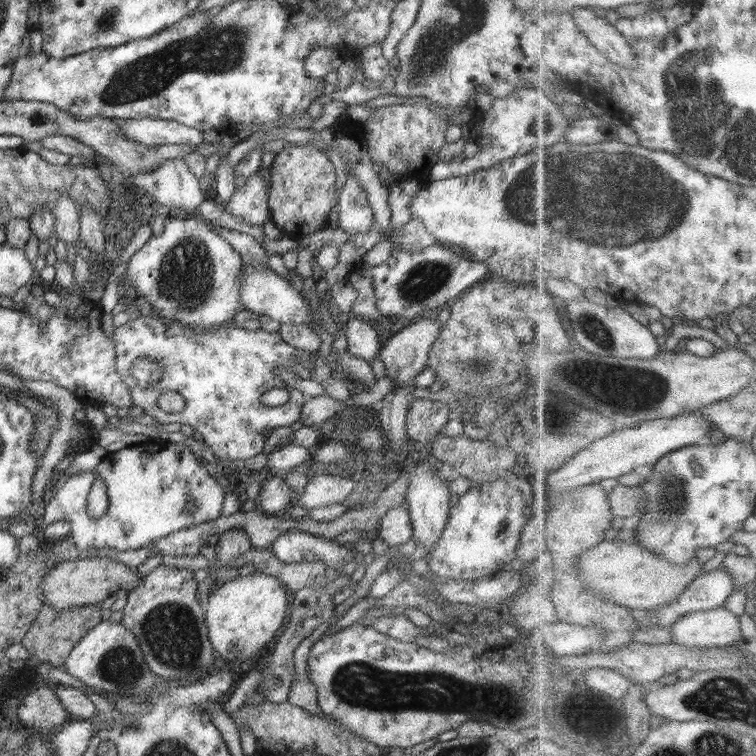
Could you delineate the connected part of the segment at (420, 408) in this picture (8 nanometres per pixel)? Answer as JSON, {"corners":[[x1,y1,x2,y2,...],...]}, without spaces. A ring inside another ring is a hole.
{"corners":[[414,398,408,405,406,434,410,439,428,444,440,431,444,430,444,425,448,420,450,420,448,404,429,398]]}

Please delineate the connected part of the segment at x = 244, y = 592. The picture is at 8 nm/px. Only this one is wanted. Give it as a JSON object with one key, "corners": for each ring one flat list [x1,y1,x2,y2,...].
{"corners":[[256,571,238,576,215,588,203,603,208,639,214,650,229,662,261,656,272,637,282,631,291,607,291,593,278,578]]}

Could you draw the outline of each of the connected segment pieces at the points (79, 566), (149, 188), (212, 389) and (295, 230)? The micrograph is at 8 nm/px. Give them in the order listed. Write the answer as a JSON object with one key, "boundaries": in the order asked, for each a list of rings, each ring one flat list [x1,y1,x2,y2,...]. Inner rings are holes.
{"boundaries":[[[108,557,84,558,70,561,61,561,56,564,42,580,44,589,44,601,52,605,55,610,76,608,84,605,101,604,106,598,119,594,128,593,142,583,137,568,126,566]],[[175,158,165,161,155,171,150,173,138,173,132,176,128,184,134,190,144,191,162,206,168,206,172,213,178,217,192,217,198,214,198,208,206,200,206,191,200,188,196,175,188,168,183,159]],[[139,316,135,319,130,319,126,324,114,329,114,333,112,334,112,340,115,344,115,351,116,351,116,372,120,374,120,378,122,378,122,382,126,384,126,388,128,388,130,394,132,394,132,404,136,406,140,406,143,412,149,414,150,416,154,417,159,423,162,424,172,424,172,422,180,422,180,424,188,424,194,430,198,430,200,434,202,434,205,443,212,448,215,456,220,459,221,461,224,460,250,460,254,458,257,454,260,454,262,450,264,450,264,432,270,432,270,430,274,430,274,428,282,428,283,426,291,426,293,422,296,422,301,415,301,408,303,404,307,401,307,398,300,392,300,390,284,383,280,377,278,377,278,370,280,368,284,368,284,370,294,370,294,360,298,361,298,364,301,364,303,367,311,367,314,358,317,356,316,351,306,351,302,349,296,349,296,347,286,343,284,339,282,339,281,334,279,332,268,332,259,327,256,330,248,330,242,327,235,327,234,325,229,326,222,326,222,327,214,327,210,329,210,331,200,331,195,330,194,328,185,327,180,334,174,334,174,336,168,336,166,334,166,330,168,330,170,323,167,321,161,320,157,316],[138,357,146,357,148,359,154,359,154,361,158,361,160,365,162,365,162,369,164,369,164,374,162,374,162,380,157,383,155,386,148,386,148,388,140,388,138,384,136,384,136,380,134,380,134,376,132,376,132,363,134,363,134,359,138,359],[272,388,285,388,290,396,289,400,284,405,279,405,276,407,264,405,260,398,262,398,262,394,267,390,272,390],[160,392,164,394,164,392,177,392,184,396,184,400,186,400,186,406,182,412,176,413,168,413,164,412,164,410,160,409,157,404,158,396,160,396]],[[288,144,278,152,270,168,273,174,268,189,270,218,285,237,299,240,324,228,339,196,336,192,336,169,328,156,313,145]]]}

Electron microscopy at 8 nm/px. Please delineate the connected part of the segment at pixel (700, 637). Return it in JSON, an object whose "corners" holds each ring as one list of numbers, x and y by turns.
{"corners":[[733,604,690,612,672,627,674,642,690,648,729,647,743,641,741,611]]}

